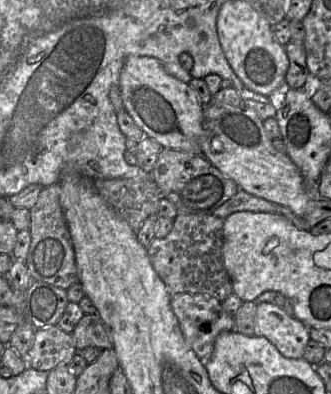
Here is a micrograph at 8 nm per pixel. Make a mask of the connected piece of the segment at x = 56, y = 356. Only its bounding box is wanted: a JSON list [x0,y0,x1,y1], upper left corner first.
[27,325,78,371]

